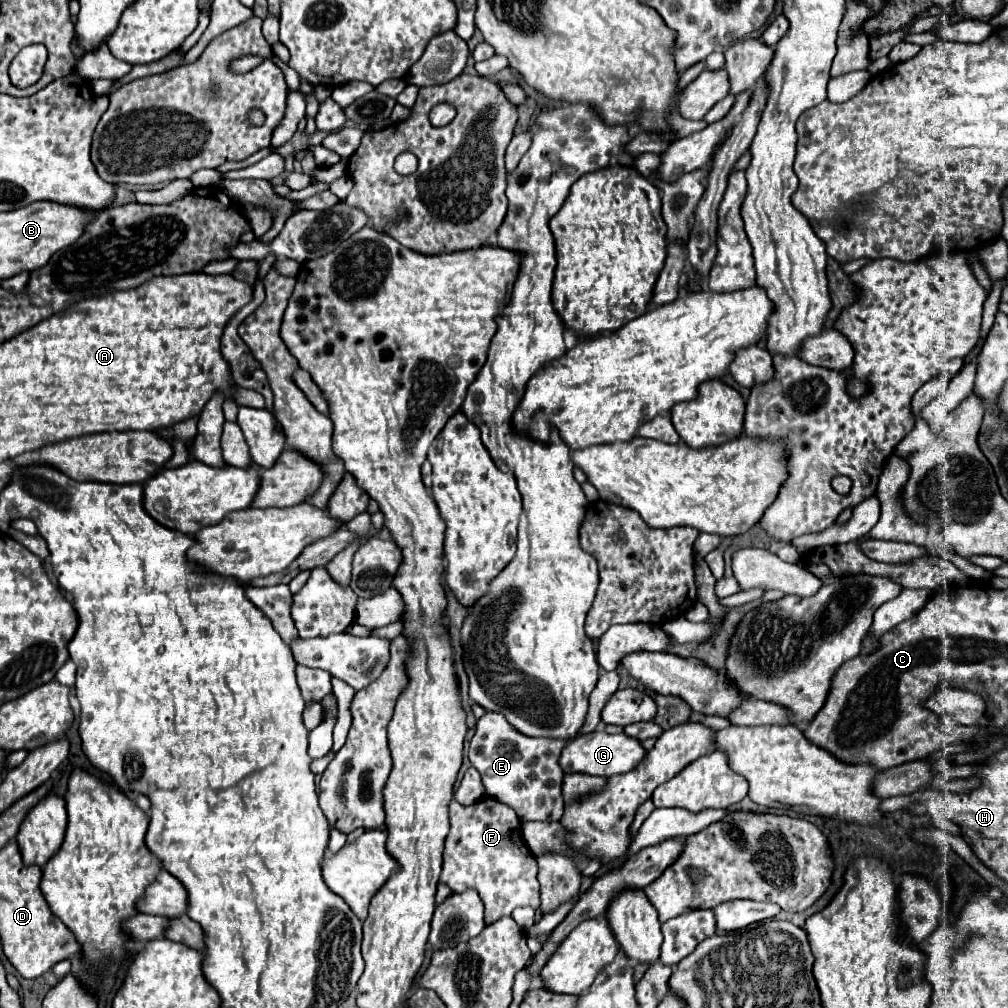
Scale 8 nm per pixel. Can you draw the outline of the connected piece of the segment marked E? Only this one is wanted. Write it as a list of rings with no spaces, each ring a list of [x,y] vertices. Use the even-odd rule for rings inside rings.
[[[487,710],[471,738],[469,760],[481,774],[487,796],[511,806],[521,820],[559,820],[565,810],[561,796],[563,770],[559,756],[565,742],[555,738],[531,738],[511,728],[507,718],[497,710]]]

